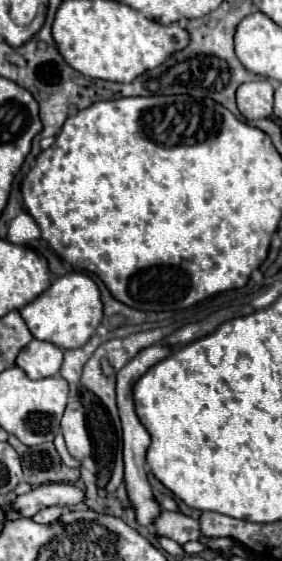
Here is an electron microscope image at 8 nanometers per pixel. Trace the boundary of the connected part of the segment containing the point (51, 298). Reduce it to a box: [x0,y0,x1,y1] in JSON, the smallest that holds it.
[19,272,103,350]

